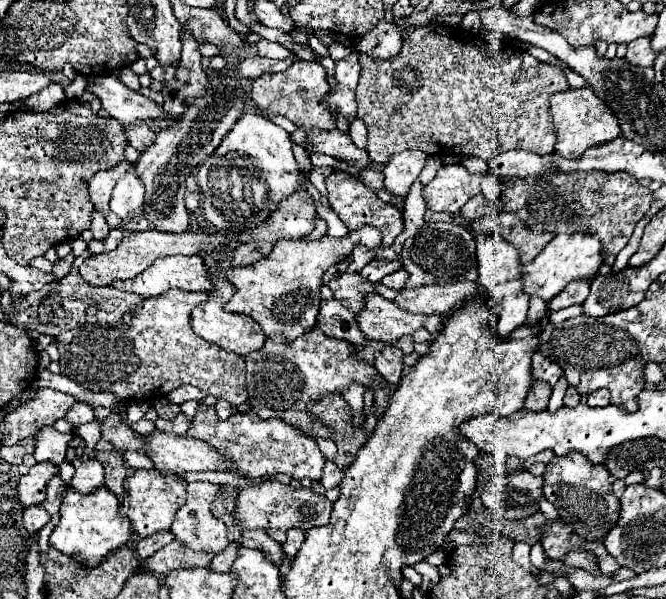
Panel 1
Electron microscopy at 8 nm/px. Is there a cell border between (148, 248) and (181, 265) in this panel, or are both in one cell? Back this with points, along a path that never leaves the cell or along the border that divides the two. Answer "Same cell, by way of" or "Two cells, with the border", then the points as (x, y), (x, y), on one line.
Two cells, with the border (112, 284), (117, 280), (136, 277), (138, 273), (148, 268), (160, 257), (200, 254)

